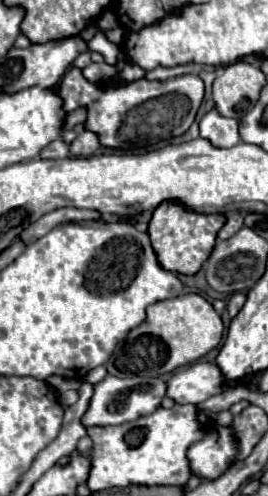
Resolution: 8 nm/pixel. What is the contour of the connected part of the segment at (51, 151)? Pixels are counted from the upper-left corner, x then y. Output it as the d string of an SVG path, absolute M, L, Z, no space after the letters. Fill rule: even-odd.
M57 138L57 140L53 140L49 146L45 146L45 150L41 150L39 156L41 156L41 158L49 158L49 160L67 158L67 156L69 156L69 144L65 144L61 138Z

